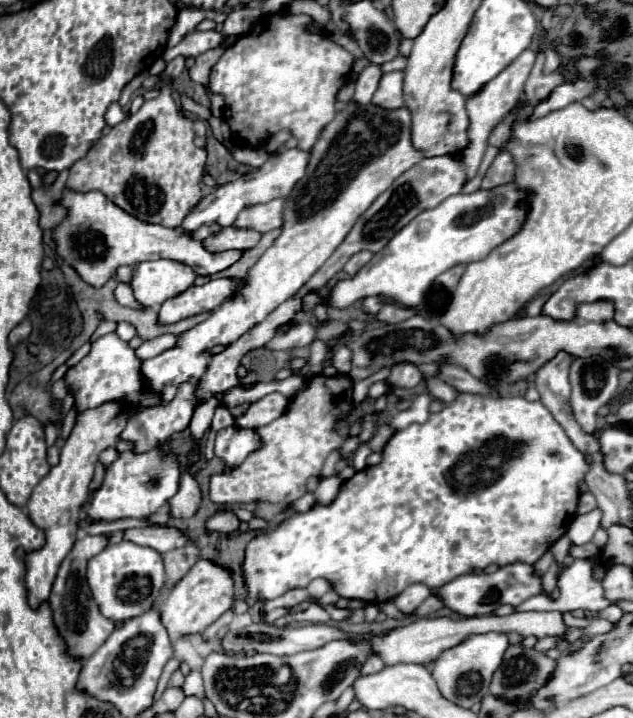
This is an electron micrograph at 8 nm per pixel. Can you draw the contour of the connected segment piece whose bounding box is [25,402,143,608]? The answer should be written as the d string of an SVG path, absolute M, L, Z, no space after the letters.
M105 402L97 408L89 408L89 410L79 412L69 438L61 446L59 464L53 466L49 470L49 474L33 488L33 494L27 502L27 512L29 512L31 522L35 526L43 528L47 534L45 546L41 550L25 556L25 564L27 564L25 582L27 582L27 592L29 592L29 604L33 608L37 608L39 602L49 598L51 584L55 580L59 564L75 544L75 534L79 528L79 520L83 516L81 508L87 502L89 482L93 480L95 466L99 462L99 454L117 442L127 420L141 410L143 410L143 406L137 406L137 404Z

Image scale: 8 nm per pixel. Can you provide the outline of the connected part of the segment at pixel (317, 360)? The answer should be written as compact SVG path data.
M315 340L315 342L311 342L311 358L309 358L309 362L311 362L311 370L309 370L307 376L319 374L319 372L323 370L321 360L325 358L325 352L327 352L327 344L325 344L323 340Z

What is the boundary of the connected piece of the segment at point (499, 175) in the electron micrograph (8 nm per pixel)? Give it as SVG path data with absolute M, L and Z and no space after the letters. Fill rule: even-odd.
M501 150L493 160L493 164L489 166L487 174L483 176L481 190L493 190L497 186L511 182L515 182L515 160L509 150Z

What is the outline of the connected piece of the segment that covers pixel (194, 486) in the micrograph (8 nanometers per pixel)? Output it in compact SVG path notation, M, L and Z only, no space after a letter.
M191 472L181 478L179 492L169 500L169 514L173 518L191 518L201 506L201 488Z

